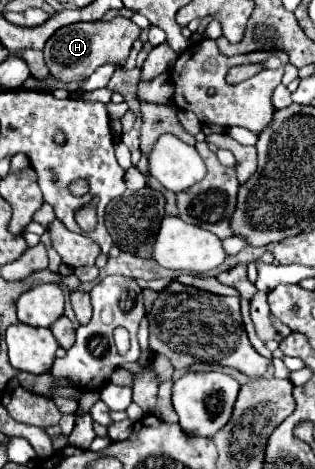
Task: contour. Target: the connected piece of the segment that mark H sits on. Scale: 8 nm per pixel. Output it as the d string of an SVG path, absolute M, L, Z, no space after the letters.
M114 18L110 22L76 22L56 30L46 46L44 46L44 60L50 68L50 74L60 82L76 82L88 78L98 66L106 62L114 62L122 66L128 58L132 42L140 36L140 28L124 18Z

